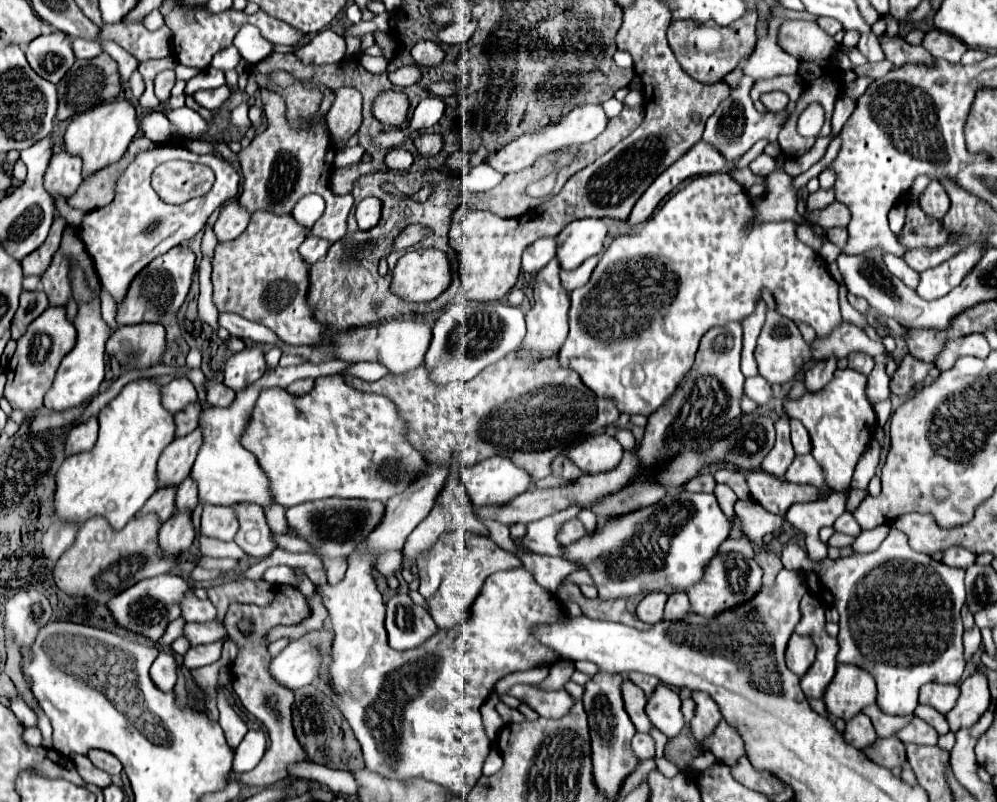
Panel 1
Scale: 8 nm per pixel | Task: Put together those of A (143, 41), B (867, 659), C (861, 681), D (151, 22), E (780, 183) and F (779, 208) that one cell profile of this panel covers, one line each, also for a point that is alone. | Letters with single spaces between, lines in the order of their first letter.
A
B
C
D
E F

